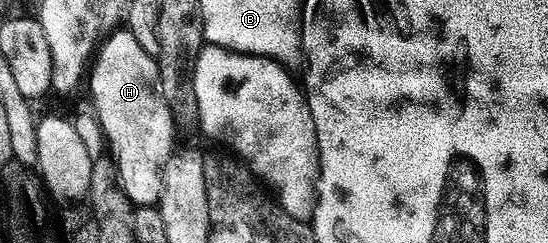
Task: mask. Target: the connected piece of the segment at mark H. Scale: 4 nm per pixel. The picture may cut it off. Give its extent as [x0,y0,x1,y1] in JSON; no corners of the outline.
[89,30,176,206]

